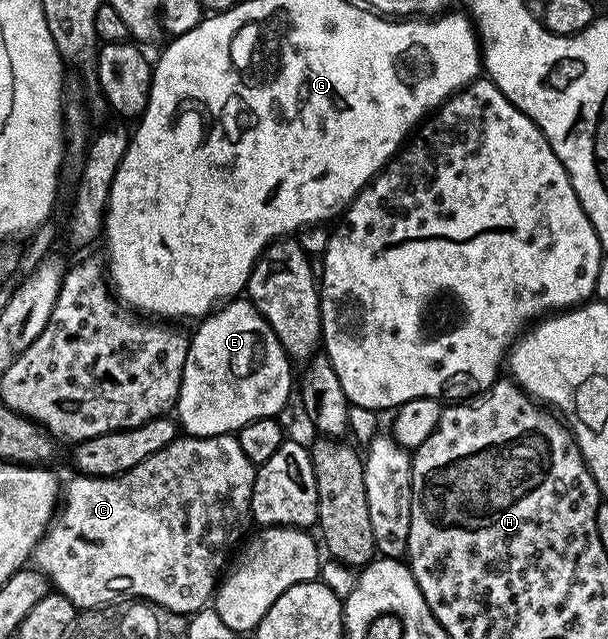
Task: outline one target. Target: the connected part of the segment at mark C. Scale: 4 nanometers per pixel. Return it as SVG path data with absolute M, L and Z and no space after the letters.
M234 434L210 435L199 437L198 435L187 435L173 440L161 453L153 453L153 457L145 457L141 465L133 465L120 475L80 475L76 474L75 479L66 480L65 490L61 495L61 506L51 521L50 527L45 534L39 538L33 554L34 566L47 578L48 584L58 594L63 595L73 604L76 609L88 607L105 607L108 603L118 603L124 597L146 599L149 603L156 603L165 609L177 612L178 615L190 616L192 613L201 610L212 602L217 588L224 574L223 566L231 555L231 550L240 546L243 534L247 531L247 523L252 522L251 518L251 494L253 493L253 481L255 480L256 464L245 457L241 450L238 438Z

